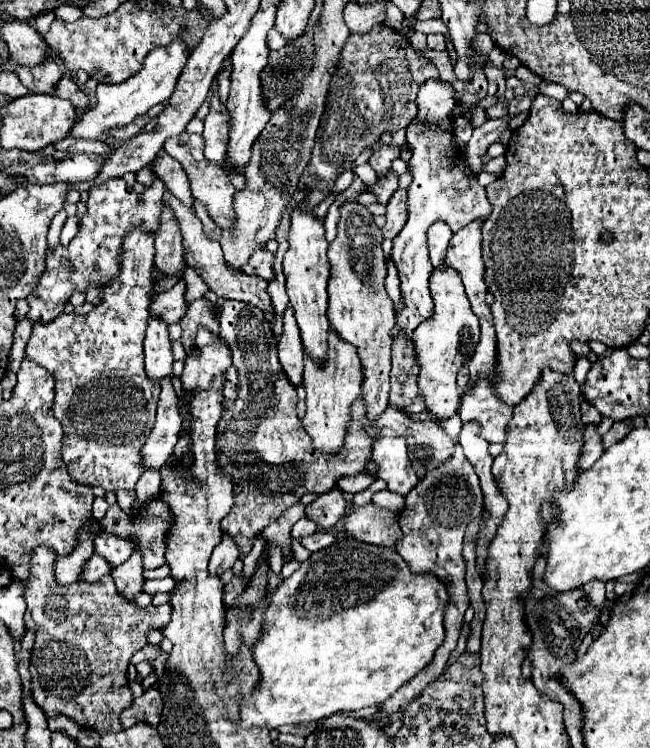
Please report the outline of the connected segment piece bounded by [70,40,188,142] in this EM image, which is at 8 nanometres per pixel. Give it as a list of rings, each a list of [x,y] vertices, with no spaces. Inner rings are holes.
[[[174,40],[172,44],[164,46],[164,48],[156,48],[152,50],[140,72],[136,72],[132,78],[128,78],[126,82],[120,84],[98,84],[96,88],[96,106],[88,108],[72,126],[70,136],[74,138],[82,138],[82,140],[98,140],[98,142],[108,142],[110,138],[110,130],[112,128],[120,128],[130,124],[136,116],[146,114],[152,106],[168,100],[172,96],[172,90],[176,86],[176,80],[186,64],[188,58],[188,46],[182,40]]]

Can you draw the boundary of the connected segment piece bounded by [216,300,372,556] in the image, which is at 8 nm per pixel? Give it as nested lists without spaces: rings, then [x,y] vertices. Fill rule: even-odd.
[[[222,300],[220,340],[232,352],[232,364],[238,370],[238,396],[234,404],[224,410],[220,426],[216,428],[220,470],[230,472],[234,484],[234,508],[222,518],[220,526],[222,532],[236,542],[240,554],[246,556],[264,526],[280,518],[288,506],[300,502],[306,492],[324,494],[336,486],[338,478],[360,474],[368,464],[372,438],[360,422],[350,422],[348,438],[344,438],[344,450],[340,450],[340,454],[320,454],[320,450],[312,450],[312,438],[304,434],[304,426],[300,426],[296,414],[296,388],[288,382],[284,370],[280,370],[270,322],[256,306]]]

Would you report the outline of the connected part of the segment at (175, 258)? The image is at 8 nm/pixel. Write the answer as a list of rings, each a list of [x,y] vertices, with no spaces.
[[[162,202],[160,230],[156,232],[156,260],[154,262],[168,276],[184,270],[180,226],[176,222],[176,216],[172,214],[172,208],[166,202]]]

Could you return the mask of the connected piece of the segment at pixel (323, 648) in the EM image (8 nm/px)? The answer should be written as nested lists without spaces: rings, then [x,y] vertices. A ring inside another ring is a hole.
[[[356,538],[348,540],[338,540],[332,546],[314,552],[306,562],[300,564],[300,568],[290,576],[284,578],[278,588],[272,594],[272,602],[266,610],[266,620],[264,620],[264,634],[262,638],[254,644],[252,654],[254,660],[260,668],[260,682],[256,690],[242,700],[240,708],[240,718],[242,726],[268,726],[268,728],[280,728],[282,724],[302,724],[302,722],[312,722],[320,720],[324,716],[330,716],[340,710],[360,710],[366,706],[378,706],[386,702],[400,686],[404,686],[408,680],[412,680],[428,662],[432,662],[436,648],[442,646],[444,642],[444,610],[448,606],[448,590],[444,588],[444,582],[436,578],[434,574],[414,574],[410,566],[400,558],[396,548],[386,548],[386,546],[372,546],[366,542],[358,542]]]

